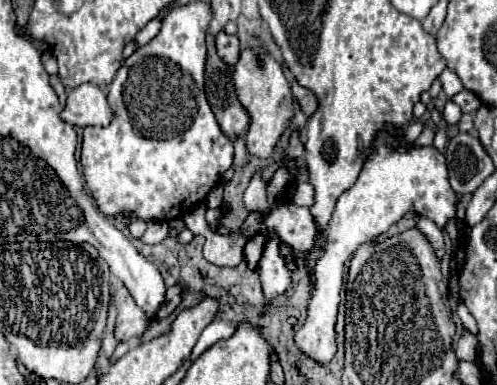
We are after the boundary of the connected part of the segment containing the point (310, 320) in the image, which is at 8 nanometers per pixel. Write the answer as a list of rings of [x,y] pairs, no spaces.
[[[395,128],[393,134],[385,130],[379,132],[373,152],[365,158],[357,182],[337,200],[331,224],[327,228],[325,254],[315,264],[315,284],[313,296],[309,300],[309,314],[303,328],[295,334],[295,342],[301,352],[311,356],[319,364],[327,364],[337,352],[335,318],[341,300],[339,292],[343,286],[345,264],[349,262],[353,252],[361,244],[375,240],[379,234],[385,234],[407,212],[427,216],[441,230],[447,226],[449,220],[457,218],[459,196],[449,184],[449,172],[443,152],[439,152],[435,146],[403,146],[399,142],[403,134],[403,128]]]

